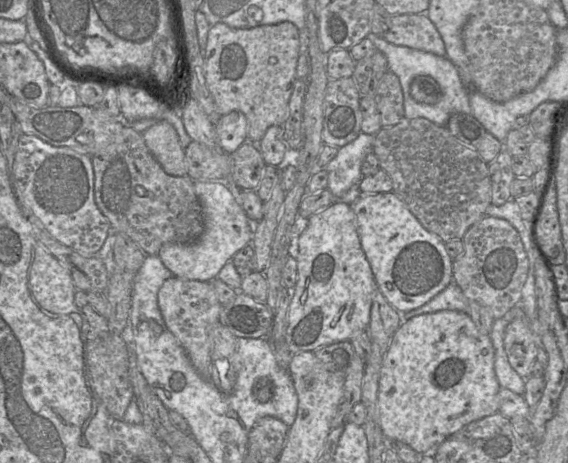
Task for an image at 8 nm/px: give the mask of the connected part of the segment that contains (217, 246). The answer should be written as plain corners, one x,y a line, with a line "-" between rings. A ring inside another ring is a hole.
195,181
195,194
203,211
204,230
200,237
188,244
166,243
158,257
173,276
204,282
217,278
222,267
253,239
256,224
250,220
242,206
236,201
227,184
211,181

